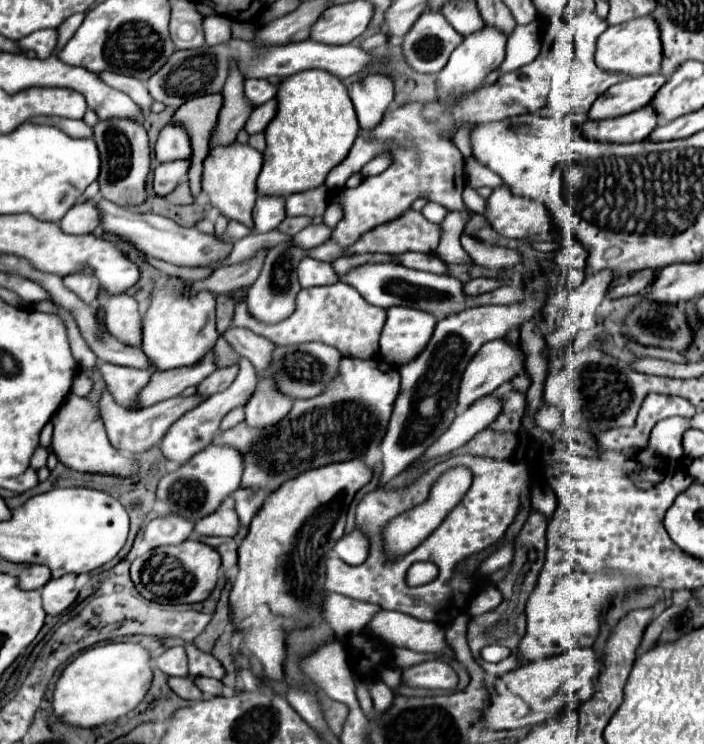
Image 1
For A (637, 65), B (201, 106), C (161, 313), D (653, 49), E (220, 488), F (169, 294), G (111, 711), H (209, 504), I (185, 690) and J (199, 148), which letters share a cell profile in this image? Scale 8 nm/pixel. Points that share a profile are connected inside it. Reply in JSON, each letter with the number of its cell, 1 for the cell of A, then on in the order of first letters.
{"A":1,"B":2,"C":3,"D":1,"E":4,"F":3,"G":5,"H":4,"I":6,"J":2}

